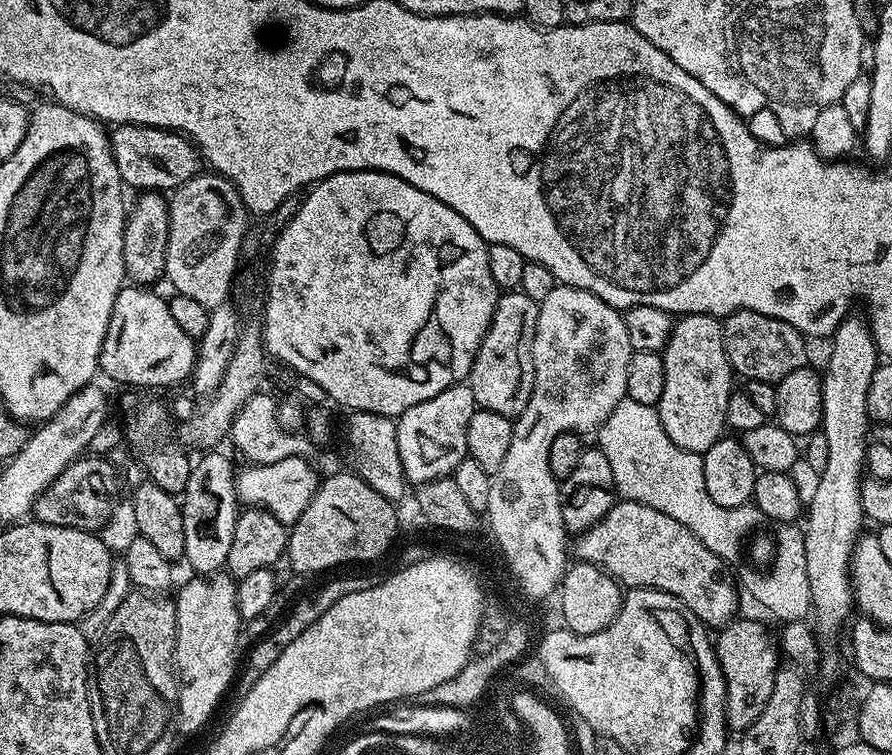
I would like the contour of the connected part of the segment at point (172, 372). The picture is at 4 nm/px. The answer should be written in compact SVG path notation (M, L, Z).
M125 286L114 300L110 326L100 351L99 371L120 384L133 384L136 390L156 390L189 379L196 364L197 341L174 322L168 300L144 286Z

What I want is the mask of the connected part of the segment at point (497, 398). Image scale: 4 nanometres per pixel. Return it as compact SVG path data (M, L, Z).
M508 290L501 295L498 306L494 310L494 318L490 322L490 330L482 340L482 346L474 358L470 387L477 405L486 410L494 410L494 414L502 414L515 418L526 410L526 402L530 402L530 394L534 390L534 334L538 326L540 306L538 301L530 298L525 292Z

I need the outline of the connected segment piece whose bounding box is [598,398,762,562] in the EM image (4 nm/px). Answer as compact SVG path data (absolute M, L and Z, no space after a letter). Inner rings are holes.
M627 398L620 400L606 422L600 425L599 436L598 447L602 454L606 454L610 470L614 470L615 489L623 499L670 514L674 522L682 522L694 538L701 540L725 562L739 558L744 539L748 535L751 537L757 531L755 528L762 524L760 511L752 502L737 508L718 506L718 502L706 494L703 455L674 446L674 442L670 442L670 434L666 434L662 427L662 418L655 407L642 406L642 402Z

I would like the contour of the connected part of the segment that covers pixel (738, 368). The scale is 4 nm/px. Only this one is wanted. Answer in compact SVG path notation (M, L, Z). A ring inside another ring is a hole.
M739 308L737 312L732 312L729 316L723 317L722 323L724 325L722 342L726 346L726 358L737 377L744 376L745 381L757 380L758 382L777 385L782 378L786 378L786 374L805 367L807 360L804 359L808 356L808 348L804 345L806 340L794 326L790 326L773 316L758 314L754 310L746 310L745 308Z

